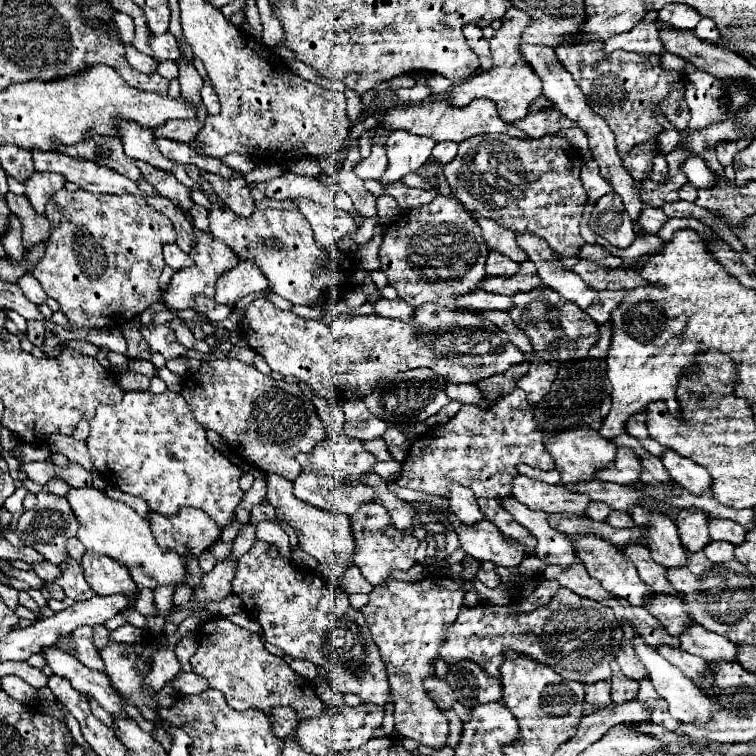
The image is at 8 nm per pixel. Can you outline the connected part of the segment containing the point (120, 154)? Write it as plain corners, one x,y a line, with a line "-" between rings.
94,134
86,140
80,140
78,144
72,144
72,146
64,146
64,144
58,142
54,150
62,152
70,158
94,160
98,166
112,168
114,172
120,172
120,174
124,174
126,178
130,178
134,182
144,182
136,162
130,156
124,154
124,148
122,148
122,144
116,136

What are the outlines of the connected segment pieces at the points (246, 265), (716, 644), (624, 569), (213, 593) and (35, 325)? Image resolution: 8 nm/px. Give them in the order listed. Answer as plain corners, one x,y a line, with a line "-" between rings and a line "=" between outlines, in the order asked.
240,260
236,268
220,276
220,290
216,290
214,300
226,306
234,306
242,296
252,292
264,292
268,288
266,276
256,268
252,260
=
690,620
686,624
684,632
678,638
680,638
680,646
686,652
696,654
696,656
704,658
706,662
710,662
710,660
736,660
736,644
734,642
730,642
726,636
720,636
716,632
702,628
694,620
=
576,536
574,538
574,552
578,556
578,560
586,566
588,574
592,578
596,578
602,588
606,588
608,592
620,596
620,598
626,598
632,606
642,606
644,600
646,600
646,584
640,580
638,572
636,572
636,566
620,552
618,546
598,538
598,536
=
228,554
222,562
214,566
212,572
202,576
202,588
194,590
194,602
198,600
222,600
232,594
232,580
236,576
238,558
=
28,320
26,338
28,338
36,348
42,348
42,344
44,344
44,322
40,322
40,320

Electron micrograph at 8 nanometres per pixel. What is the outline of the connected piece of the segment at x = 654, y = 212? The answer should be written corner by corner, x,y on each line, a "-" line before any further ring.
644,206
642,208
642,214
638,216
640,220
640,226
644,230
648,230
650,234
656,234
660,230
660,226
668,220
668,216
662,212
662,208
650,208
650,206

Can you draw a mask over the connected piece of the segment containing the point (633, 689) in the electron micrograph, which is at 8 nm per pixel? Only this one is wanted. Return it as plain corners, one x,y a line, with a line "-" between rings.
612,662
612,692
610,692
610,698
616,702
616,704
622,704
622,702
628,702
628,700
634,700
636,694
638,694
638,682
624,676
622,670
616,666
616,662

